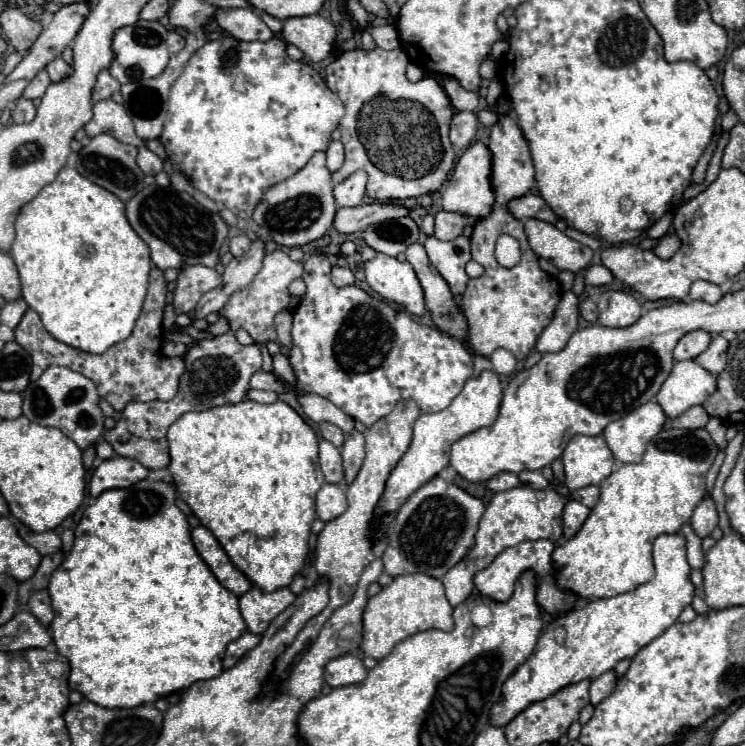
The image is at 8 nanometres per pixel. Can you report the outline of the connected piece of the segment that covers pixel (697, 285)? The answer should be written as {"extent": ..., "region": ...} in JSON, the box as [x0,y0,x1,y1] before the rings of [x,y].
{"extent":[690,280,722,302],"region":[[[696,280],[690,288],[690,298],[692,300],[704,300],[704,302],[718,302],[722,298],[722,290],[718,284],[712,284],[712,282],[706,282],[706,280]]]}

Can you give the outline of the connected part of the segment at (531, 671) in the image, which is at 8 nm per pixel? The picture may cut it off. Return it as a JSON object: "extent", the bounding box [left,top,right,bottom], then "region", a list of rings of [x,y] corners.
{"extent":[490,534,694,728],"region":[[[680,534],[658,536],[654,540],[654,566],[656,576],[636,590],[612,598],[590,600],[550,622],[538,638],[532,656],[504,682],[502,700],[490,710],[490,724],[504,728],[530,704],[550,698],[568,684],[576,684],[584,678],[594,680],[614,670],[620,660],[634,658],[638,650],[668,630],[694,596],[686,560],[686,540]]]}

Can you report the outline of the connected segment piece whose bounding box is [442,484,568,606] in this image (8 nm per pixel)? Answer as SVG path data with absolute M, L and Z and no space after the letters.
M518 486L506 492L496 492L492 502L486 506L484 516L480 518L478 532L476 532L476 544L472 550L462 558L454 568L446 572L442 578L442 584L446 588L446 598L452 606L462 604L474 590L474 576L478 570L484 570L492 564L492 560L510 546L516 546L524 540L552 540L558 542L562 538L562 510L566 506L566 498L558 494L552 486L544 490L534 490L530 486Z

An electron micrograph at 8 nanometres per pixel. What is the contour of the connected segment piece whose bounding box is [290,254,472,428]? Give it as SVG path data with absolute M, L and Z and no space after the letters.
M314 254L304 262L302 278L308 290L294 312L294 346L290 348L290 364L298 376L298 390L330 400L344 414L370 428L374 422L390 414L394 404L400 400L412 398L422 412L440 412L448 408L472 376L472 354L460 340L417 322L404 310L372 298L358 286L336 288L330 282L330 260L324 254Z

